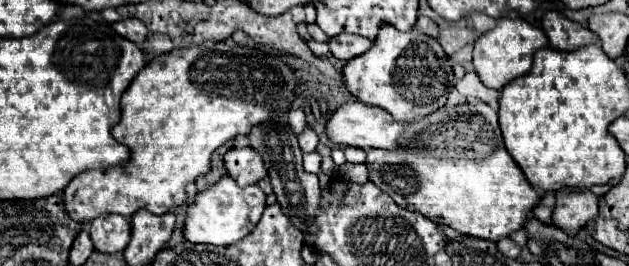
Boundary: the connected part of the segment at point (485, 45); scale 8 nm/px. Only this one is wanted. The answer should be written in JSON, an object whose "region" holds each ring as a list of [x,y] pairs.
{"region":[[[500,18],[500,20],[496,20],[496,28],[490,30],[488,34],[480,36],[474,44],[474,70],[480,76],[484,86],[502,90],[510,80],[524,76],[530,70],[534,52],[538,52],[544,46],[548,46],[548,40],[540,28],[528,24],[520,18],[516,18],[516,20]]]}

